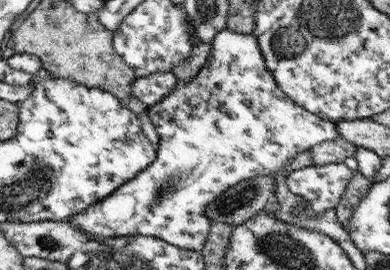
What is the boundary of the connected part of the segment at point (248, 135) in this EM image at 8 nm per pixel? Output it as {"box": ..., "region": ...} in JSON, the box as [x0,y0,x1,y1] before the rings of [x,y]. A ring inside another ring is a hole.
{"box":[67,28,342,252],"region":[[[228,28],[213,37],[208,61],[199,72],[189,82],[177,79],[173,93],[151,105],[146,112],[159,135],[157,159],[136,178],[114,190],[108,198],[67,219],[68,223],[74,223],[88,235],[147,235],[165,240],[175,247],[201,252],[212,225],[204,215],[210,202],[237,183],[281,171],[291,159],[319,143],[342,138],[336,122],[314,115],[285,94],[265,63],[257,36],[253,33],[239,34]]]}

